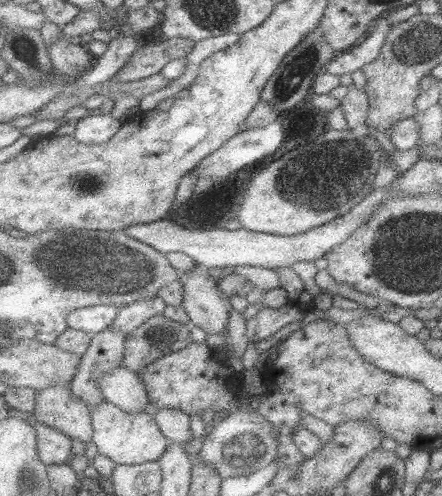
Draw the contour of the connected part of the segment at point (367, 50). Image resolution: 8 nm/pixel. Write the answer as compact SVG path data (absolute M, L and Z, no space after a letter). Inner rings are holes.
M383 17L373 25L365 42L359 46L340 52L336 58L329 63L326 72L337 76L350 75L362 70L365 66L373 63L381 55L383 45L394 24Z

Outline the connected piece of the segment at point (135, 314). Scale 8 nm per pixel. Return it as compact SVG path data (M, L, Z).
M158 296L134 302L132 305L120 308L119 314L110 328L120 330L123 334L129 336L150 318L163 314L165 308L167 308L167 304L165 304L163 298Z

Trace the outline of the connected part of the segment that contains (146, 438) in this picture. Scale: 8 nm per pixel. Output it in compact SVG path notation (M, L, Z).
M105 401L92 408L94 426L94 444L100 453L111 458L118 464L141 464L155 462L164 457L171 441L163 434L154 415L146 410L128 412L127 410Z

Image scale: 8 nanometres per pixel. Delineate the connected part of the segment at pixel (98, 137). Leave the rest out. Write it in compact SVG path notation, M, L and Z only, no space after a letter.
M89 113L76 122L74 137L85 145L99 145L109 142L121 130L121 120L110 113Z

